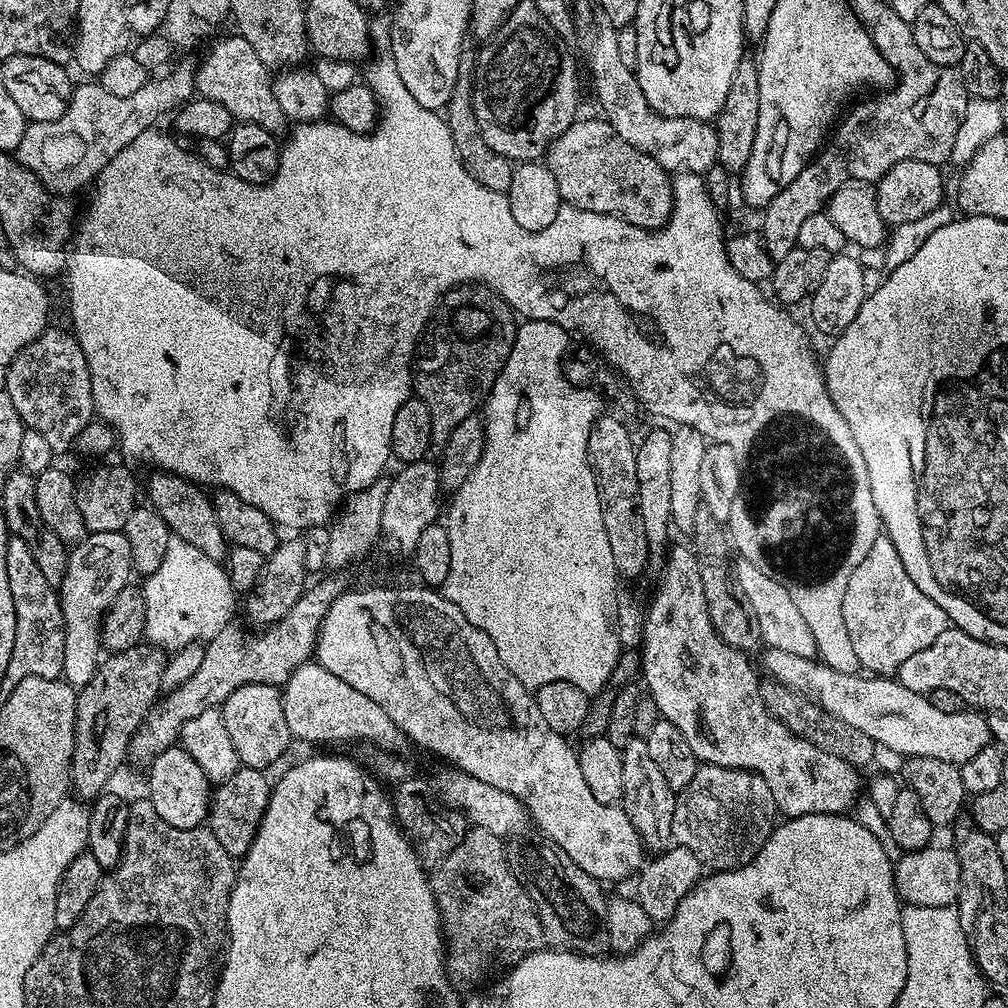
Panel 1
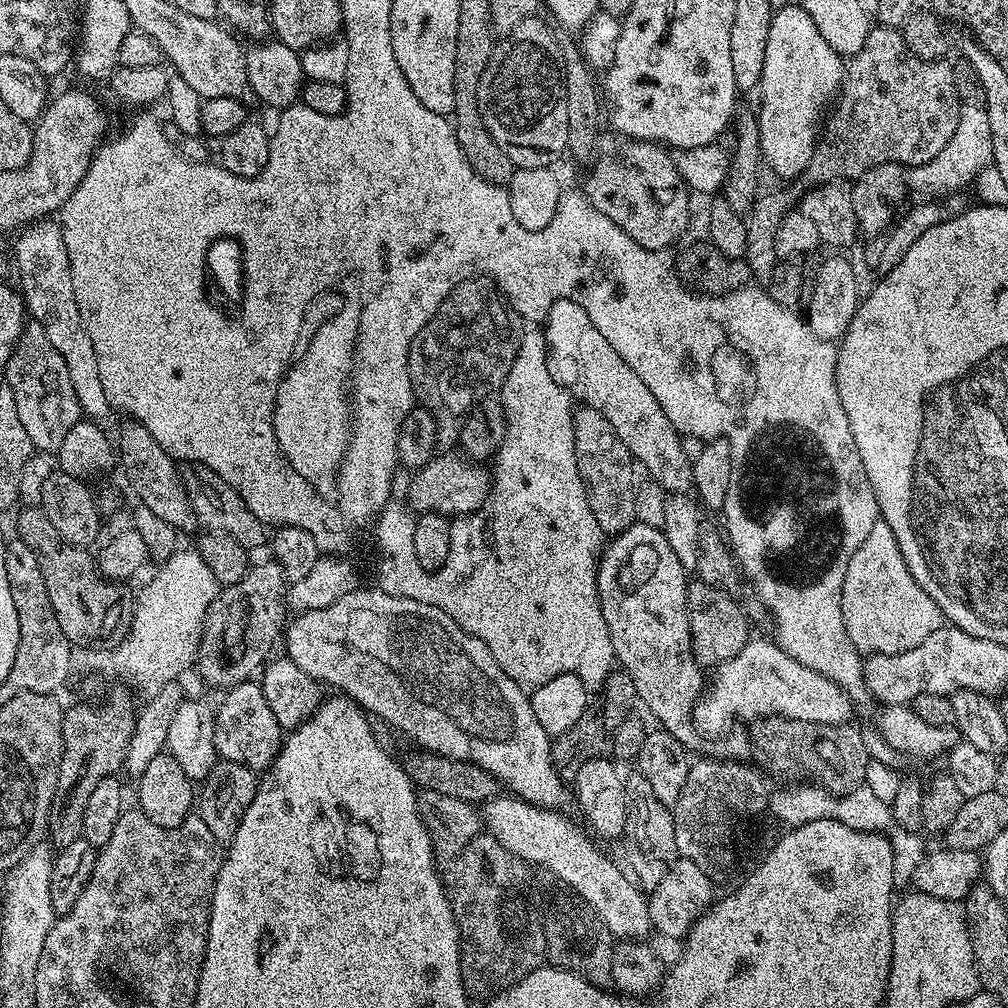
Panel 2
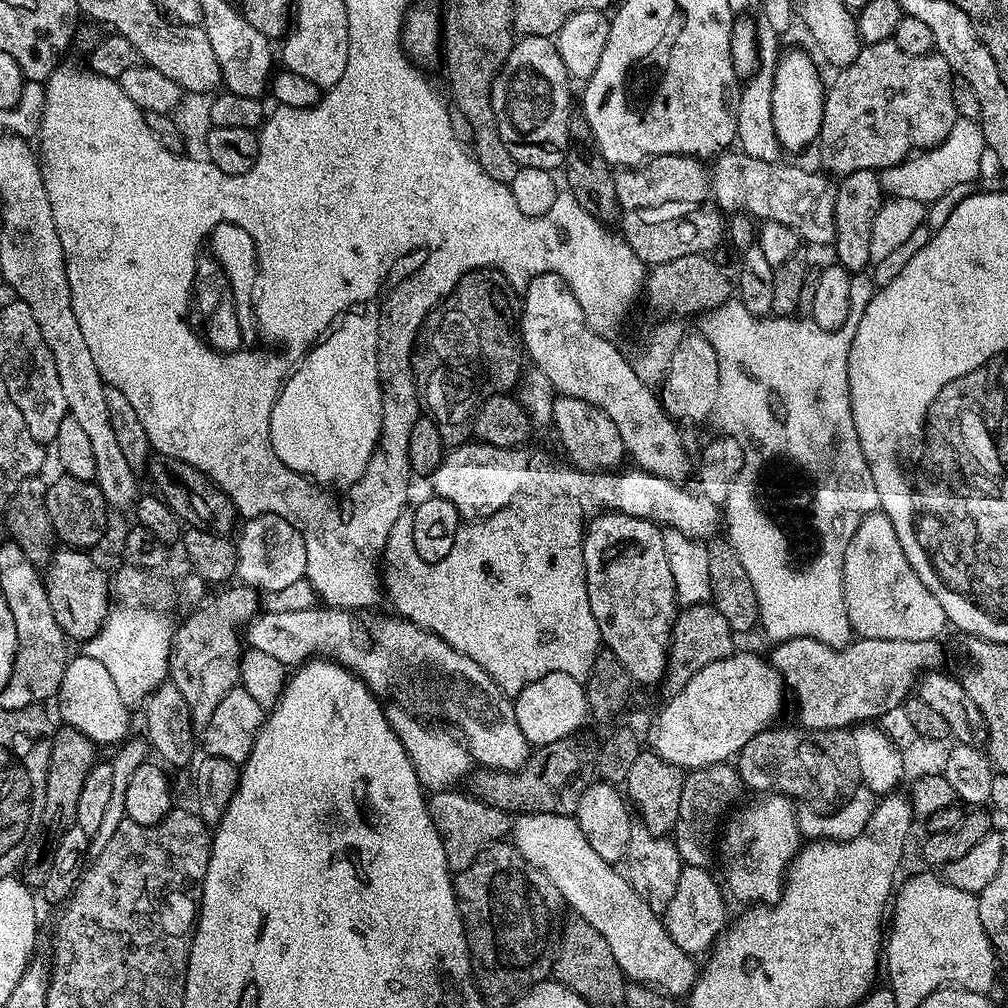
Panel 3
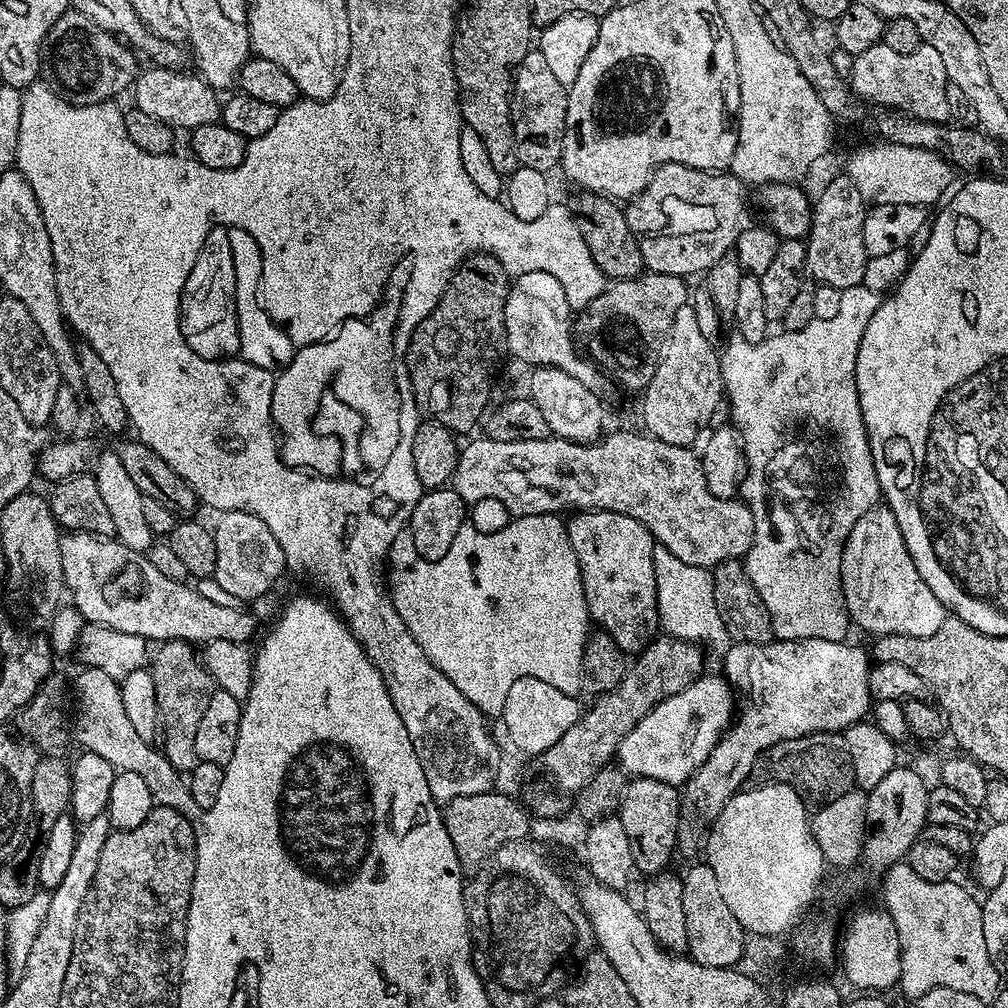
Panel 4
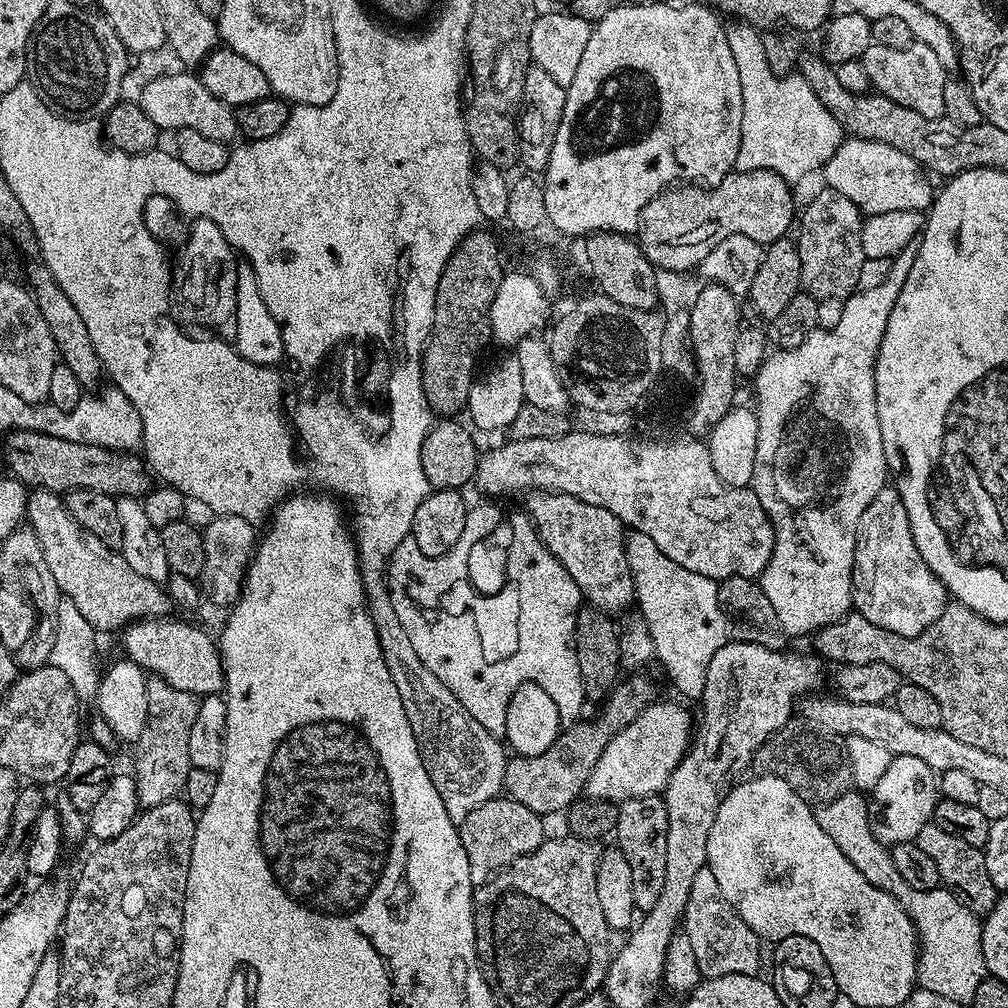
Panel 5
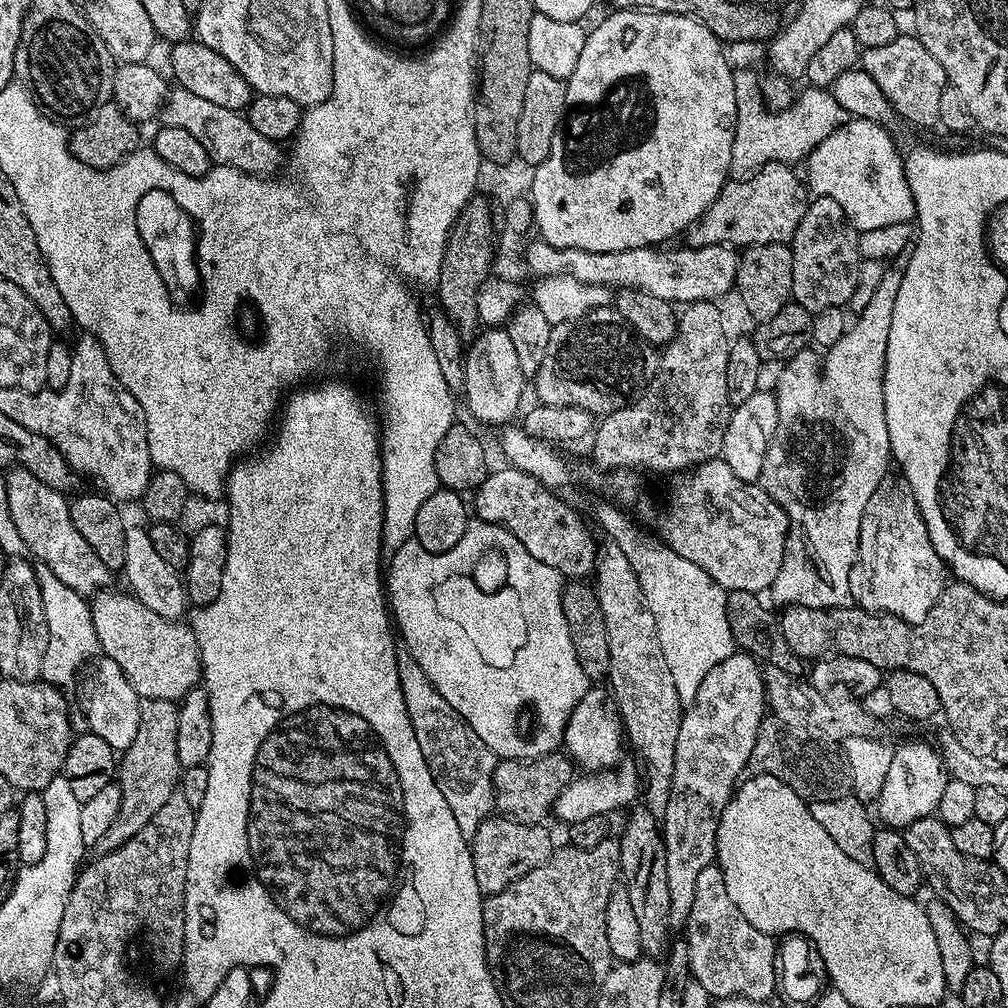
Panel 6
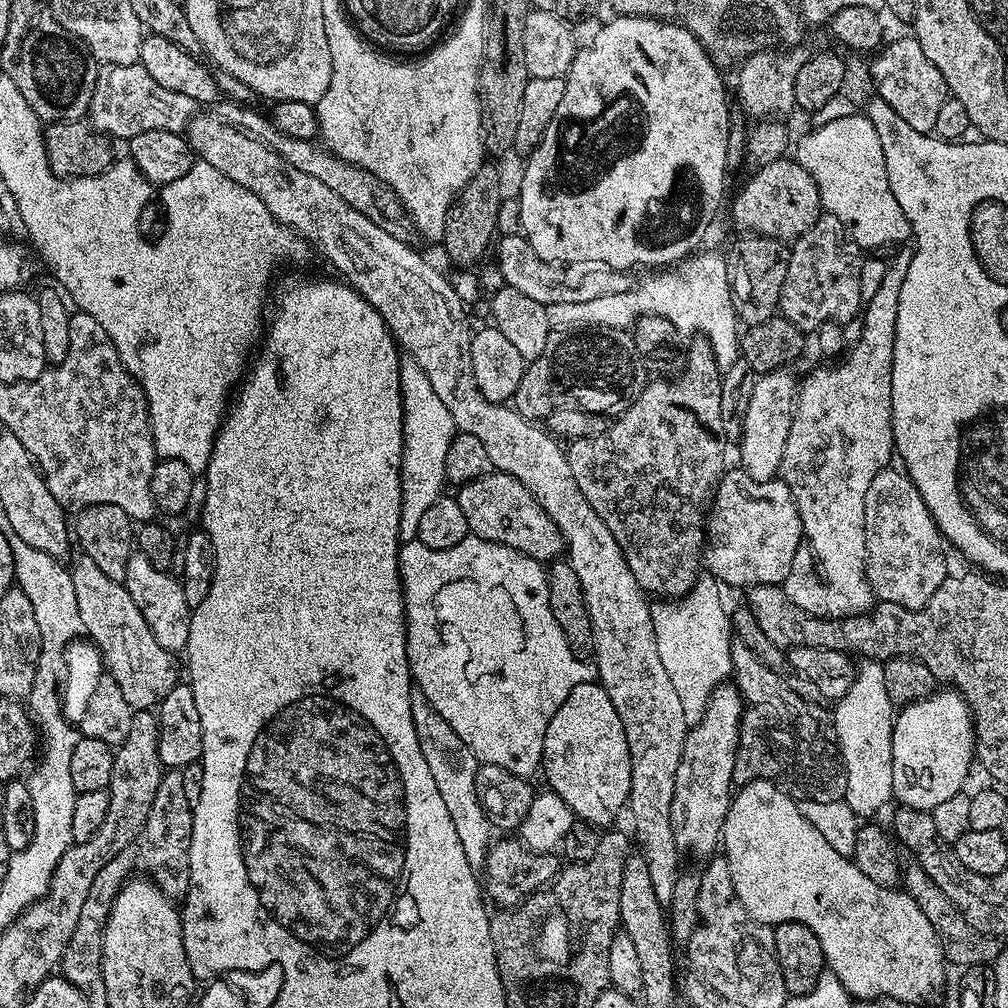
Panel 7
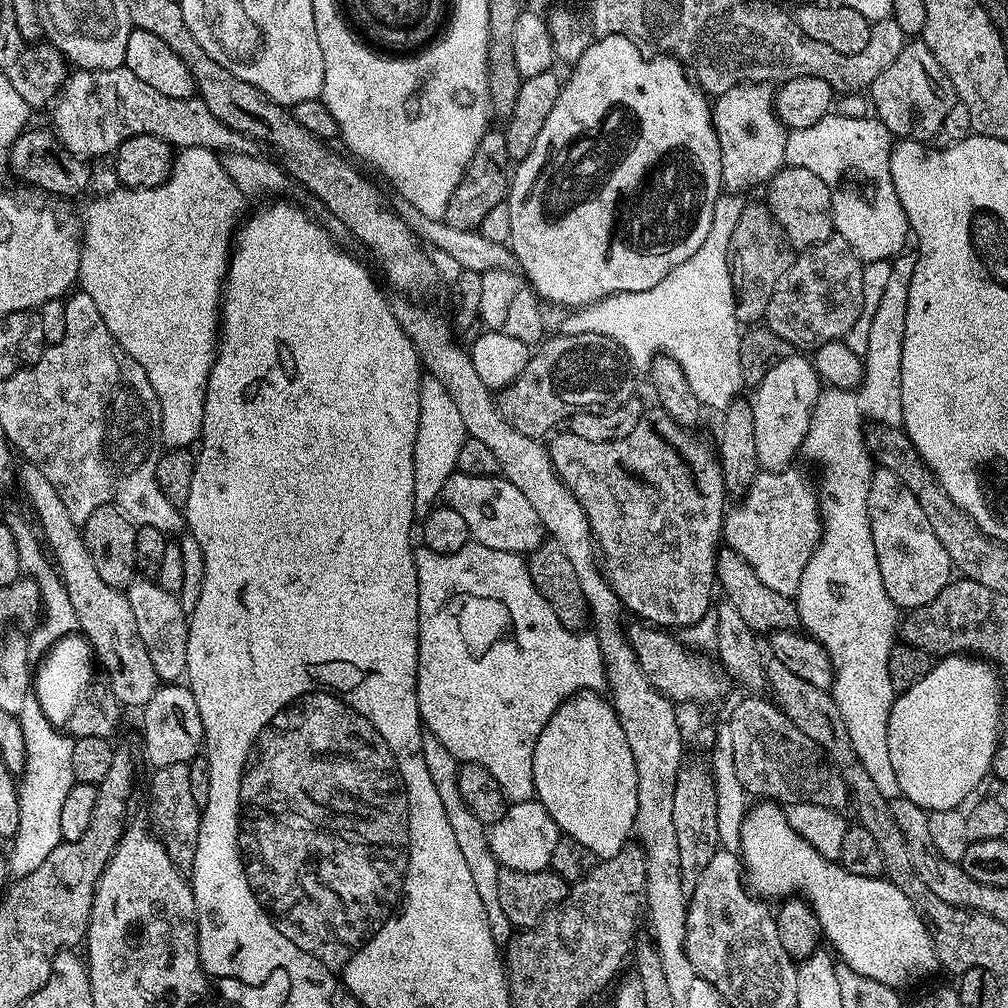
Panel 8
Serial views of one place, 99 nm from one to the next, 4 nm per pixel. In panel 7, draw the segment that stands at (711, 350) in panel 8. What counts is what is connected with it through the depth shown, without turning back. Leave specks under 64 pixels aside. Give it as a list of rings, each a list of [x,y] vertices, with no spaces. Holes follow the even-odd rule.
[[[704,252],[693,255],[687,262],[681,263],[675,270],[664,270],[661,276],[648,280],[645,284],[634,286],[626,294],[610,294],[603,298],[593,298],[591,302],[558,302],[547,305],[549,322],[553,329],[591,330],[593,328],[631,329],[641,316],[664,316],[674,321],[677,328],[693,328],[696,334],[712,344],[716,361],[722,366],[733,364],[738,358],[740,341],[738,339],[738,321],[732,305],[732,286],[728,282],[728,262],[725,253]]]

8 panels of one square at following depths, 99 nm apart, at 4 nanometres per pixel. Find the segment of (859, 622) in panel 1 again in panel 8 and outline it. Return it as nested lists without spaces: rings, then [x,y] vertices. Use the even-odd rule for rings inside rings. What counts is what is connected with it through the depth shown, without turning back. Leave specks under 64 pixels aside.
[[[877,467],[872,474],[870,494],[868,495],[868,513],[870,514],[870,530],[874,538],[874,550],[878,554],[878,570],[882,570],[882,586],[886,586],[886,594],[901,610],[911,610],[926,606],[934,598],[938,598],[940,591],[950,583],[954,576],[954,569],[950,562],[950,554],[938,542],[938,534],[930,526],[922,506],[918,506],[918,498],[902,486],[902,478],[890,474],[890,470]]]

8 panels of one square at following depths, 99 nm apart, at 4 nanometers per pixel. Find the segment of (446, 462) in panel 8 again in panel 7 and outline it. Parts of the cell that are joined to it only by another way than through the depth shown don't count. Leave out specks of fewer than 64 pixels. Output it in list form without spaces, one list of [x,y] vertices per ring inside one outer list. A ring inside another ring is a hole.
[[[408,358],[400,366],[400,389],[404,399],[404,452],[400,455],[400,481],[402,482],[402,518],[400,519],[401,541],[416,539],[418,522],[426,514],[429,506],[446,488],[446,450],[456,437],[457,426],[450,418],[450,410],[434,394],[426,370]]]

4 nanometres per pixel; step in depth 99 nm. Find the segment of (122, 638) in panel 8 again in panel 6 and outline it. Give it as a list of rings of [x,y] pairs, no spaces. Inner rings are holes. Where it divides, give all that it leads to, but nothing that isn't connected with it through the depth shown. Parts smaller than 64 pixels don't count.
[[[101,590],[91,597],[92,617],[94,618],[94,630],[98,634],[100,652],[105,657],[114,659],[122,668],[137,694],[145,700],[183,700],[184,695],[197,687],[202,680],[200,667],[200,651],[196,634],[187,623],[167,620],[162,614],[154,614],[154,610],[146,610],[138,598],[124,592],[112,592],[113,590]]]

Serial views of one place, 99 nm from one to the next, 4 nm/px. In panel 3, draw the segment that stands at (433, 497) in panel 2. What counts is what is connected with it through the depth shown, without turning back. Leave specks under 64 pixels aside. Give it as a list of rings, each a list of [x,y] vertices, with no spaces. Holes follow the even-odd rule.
[[[468,442],[457,443],[460,445],[453,452],[452,449],[445,451],[444,460],[434,469],[430,477],[430,483],[432,483],[431,491],[435,495],[454,502],[461,521],[475,522],[484,519],[486,516],[493,516],[498,510],[509,507],[513,503],[512,499],[519,492],[528,491],[549,492],[552,496],[569,496],[572,500],[585,500],[590,507],[596,508],[592,510],[615,510],[634,518],[651,520],[657,526],[673,528],[682,534],[686,534],[691,540],[699,542],[711,541],[719,533],[716,532],[719,528],[721,531],[722,512],[714,502],[710,502],[710,498],[701,496],[699,491],[693,489],[691,492],[688,486],[685,486],[683,483],[656,477],[652,473],[641,471],[636,466],[630,467],[629,472],[622,472],[623,470],[601,470],[586,473],[580,471],[579,468],[573,467],[568,462],[555,464],[550,457],[543,456],[540,452],[528,453],[529,449],[524,446],[499,448],[498,446],[490,446],[479,442],[464,443]]]

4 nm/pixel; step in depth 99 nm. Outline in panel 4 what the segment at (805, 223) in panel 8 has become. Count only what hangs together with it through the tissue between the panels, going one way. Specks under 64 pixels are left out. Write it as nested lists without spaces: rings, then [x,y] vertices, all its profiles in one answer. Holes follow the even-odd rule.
[[[664,164],[656,169],[648,185],[626,204],[628,225],[640,242],[645,269],[685,278],[695,272],[707,273],[718,258],[735,249],[742,230],[753,227],[744,190],[743,180],[723,171],[703,172],[681,164]]]

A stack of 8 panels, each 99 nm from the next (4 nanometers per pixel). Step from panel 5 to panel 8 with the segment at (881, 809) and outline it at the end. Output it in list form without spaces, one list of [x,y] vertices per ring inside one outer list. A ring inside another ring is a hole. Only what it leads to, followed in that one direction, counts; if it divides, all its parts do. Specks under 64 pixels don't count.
[[[953,654],[937,659],[922,682],[897,695],[890,710],[888,741],[900,795],[929,812],[960,808],[963,800],[990,776],[992,759],[1000,742],[1000,687],[1002,681],[997,669],[989,661],[968,654]]]

